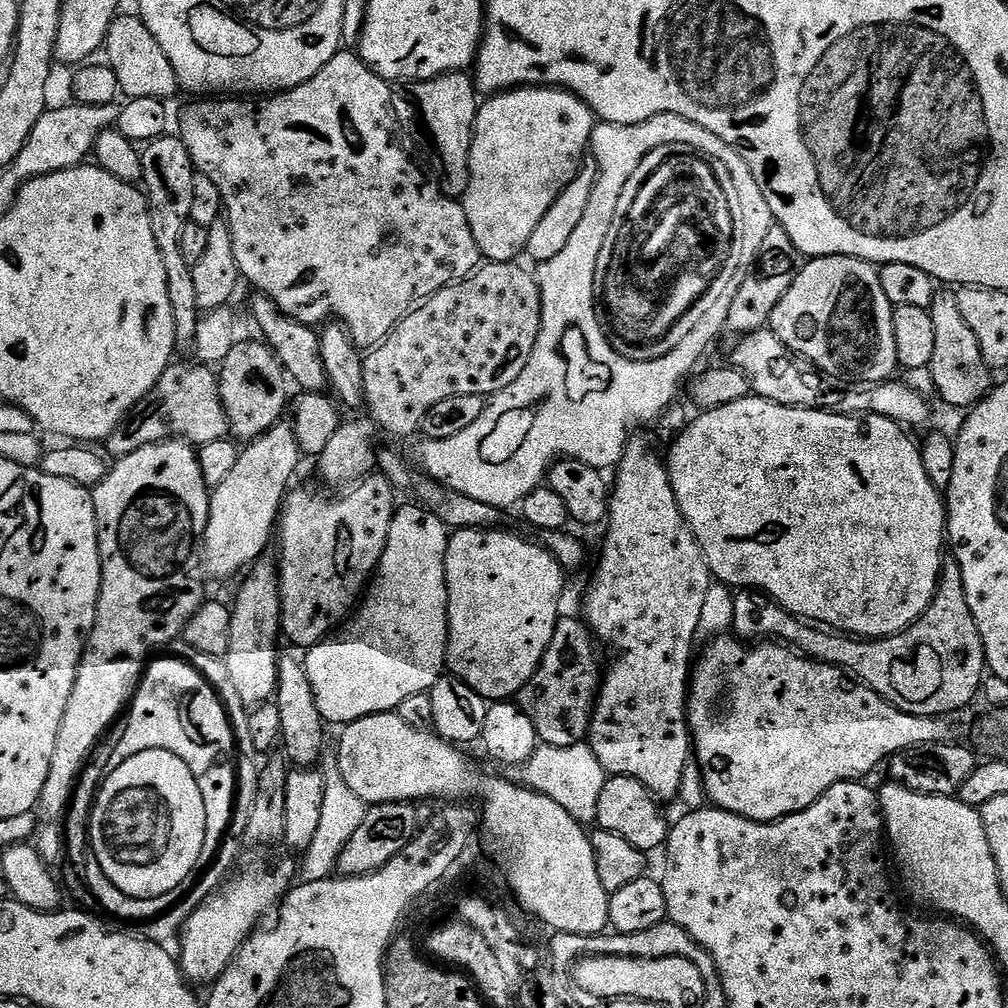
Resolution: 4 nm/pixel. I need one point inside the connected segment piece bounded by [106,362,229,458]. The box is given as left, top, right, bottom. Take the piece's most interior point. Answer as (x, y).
(184, 404)

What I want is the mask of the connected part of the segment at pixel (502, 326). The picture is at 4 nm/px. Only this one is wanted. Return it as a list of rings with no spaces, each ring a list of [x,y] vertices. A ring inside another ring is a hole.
[[[495,262],[485,263],[476,269],[466,280],[461,280],[458,284],[452,284],[449,288],[438,290],[419,306],[412,309],[408,315],[390,330],[390,334],[382,343],[376,345],[363,357],[364,369],[362,370],[362,382],[364,383],[364,402],[366,413],[385,432],[388,436],[412,436],[415,432],[421,431],[426,414],[438,406],[438,402],[446,402],[446,398],[458,398],[458,394],[478,394],[485,398],[491,398],[497,392],[501,392],[510,382],[526,370],[526,362],[536,345],[538,330],[540,329],[540,311],[542,310],[542,298],[540,297],[540,287],[536,284],[536,277],[531,271],[527,272],[524,268],[519,268],[519,263],[509,262],[507,264],[498,264]]]

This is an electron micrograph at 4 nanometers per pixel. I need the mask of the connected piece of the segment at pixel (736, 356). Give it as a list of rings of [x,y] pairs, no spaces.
[[[767,327],[739,337],[735,342],[736,349],[732,352],[730,364],[748,380],[751,395],[791,408],[820,408],[823,405],[824,373],[816,369],[812,360],[790,350],[790,346],[781,342]]]

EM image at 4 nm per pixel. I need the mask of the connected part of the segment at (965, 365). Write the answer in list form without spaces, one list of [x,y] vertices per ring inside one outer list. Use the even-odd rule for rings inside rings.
[[[937,291],[931,308],[930,318],[934,318],[934,358],[928,363],[927,371],[932,372],[932,384],[936,392],[952,408],[971,409],[973,404],[984,399],[994,387],[993,369],[986,366],[982,350],[978,350],[978,338],[974,338],[970,326],[958,310],[955,291]]]

